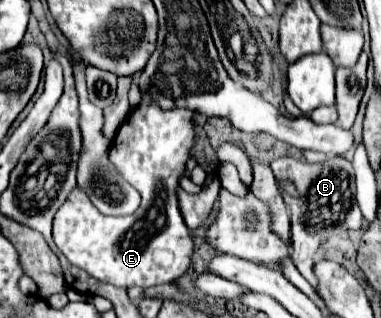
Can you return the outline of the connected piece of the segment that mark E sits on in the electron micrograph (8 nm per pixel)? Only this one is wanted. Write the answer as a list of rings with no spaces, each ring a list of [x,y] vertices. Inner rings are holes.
[[[141,90],[139,108],[121,124],[111,146],[111,162],[141,194],[141,206],[129,216],[105,216],[75,188],[53,220],[53,240],[67,260],[87,270],[97,280],[121,288],[149,288],[185,274],[191,266],[193,236],[183,222],[177,188],[195,142],[193,110],[163,110]]]

